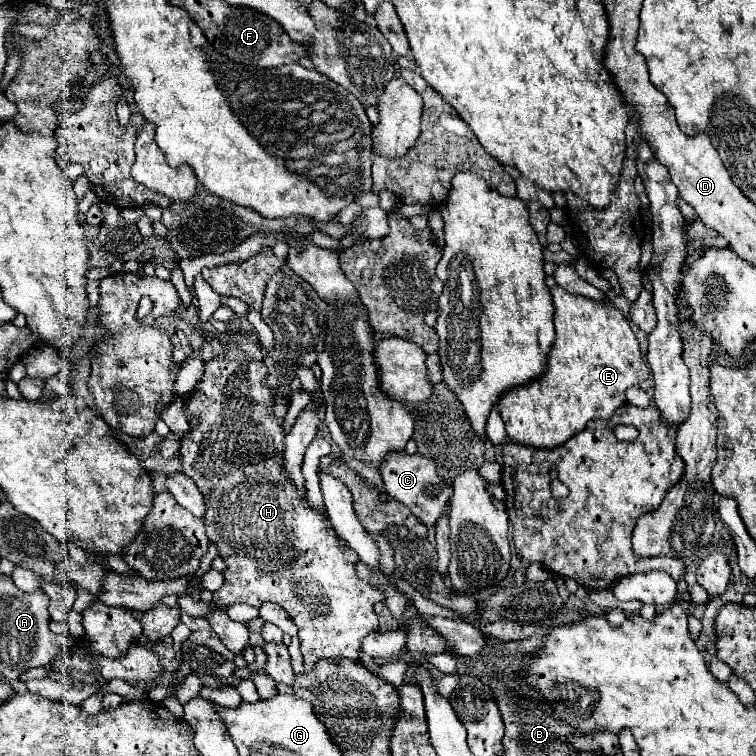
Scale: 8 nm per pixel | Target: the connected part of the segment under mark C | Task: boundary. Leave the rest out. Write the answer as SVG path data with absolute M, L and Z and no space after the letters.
M393 452L383 460L379 466L385 492L389 498L405 504L413 514L431 514L431 522L435 524L439 516L445 512L445 504L451 496L449 486L443 482L443 478L435 470L435 462L431 458L423 458L419 454L407 454L407 452Z

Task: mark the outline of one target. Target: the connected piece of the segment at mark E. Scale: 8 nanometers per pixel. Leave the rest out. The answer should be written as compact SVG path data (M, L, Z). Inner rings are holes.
M553 286L551 294L555 304L555 342L547 356L547 370L525 386L507 390L497 406L507 426L507 436L535 448L557 448L581 432L589 420L609 420L625 404L625 390L649 376L639 342L621 310L607 302L569 294L559 286Z

